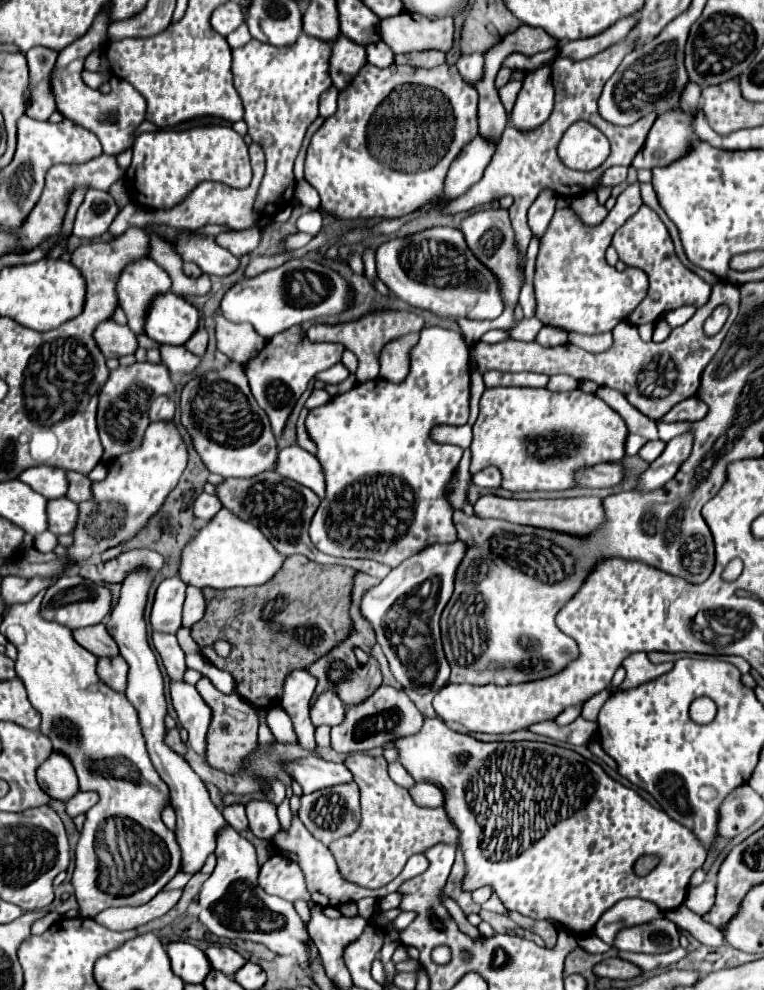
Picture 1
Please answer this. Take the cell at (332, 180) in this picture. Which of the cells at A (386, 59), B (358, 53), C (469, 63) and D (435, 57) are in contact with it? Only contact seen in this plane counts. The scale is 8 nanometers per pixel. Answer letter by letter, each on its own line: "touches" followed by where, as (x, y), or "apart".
A: touches (379, 67)
B: touches (354, 78)
C: touches (461, 77)
D: touches (419, 67)

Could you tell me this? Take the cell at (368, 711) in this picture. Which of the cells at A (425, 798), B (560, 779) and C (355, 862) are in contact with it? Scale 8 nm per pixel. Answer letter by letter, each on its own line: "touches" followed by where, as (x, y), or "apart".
A: apart
B: touches (411, 734)
C: touches (359, 751)

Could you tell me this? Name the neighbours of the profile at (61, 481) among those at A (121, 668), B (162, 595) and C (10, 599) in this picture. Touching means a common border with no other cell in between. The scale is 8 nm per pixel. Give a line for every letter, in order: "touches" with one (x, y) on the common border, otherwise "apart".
A: apart
B: apart
C: apart

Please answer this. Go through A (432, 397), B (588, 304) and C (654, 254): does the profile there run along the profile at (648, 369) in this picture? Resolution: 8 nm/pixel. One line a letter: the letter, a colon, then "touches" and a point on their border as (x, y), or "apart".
A: touches (468, 358)
B: touches (617, 324)
C: touches (708, 300)

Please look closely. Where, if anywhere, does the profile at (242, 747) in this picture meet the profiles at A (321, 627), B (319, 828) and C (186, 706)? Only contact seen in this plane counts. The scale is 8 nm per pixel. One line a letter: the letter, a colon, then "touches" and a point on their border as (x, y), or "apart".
A: touches (241, 697)
B: apart
C: touches (211, 717)

